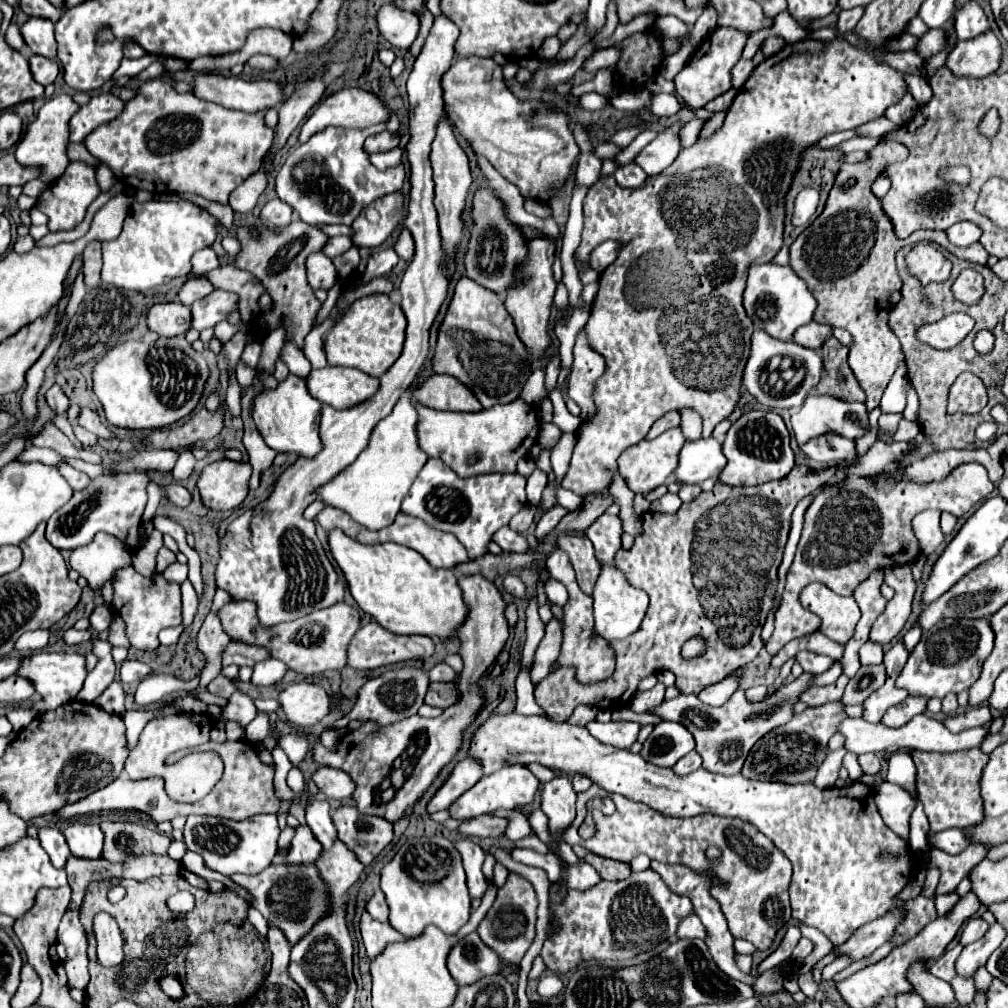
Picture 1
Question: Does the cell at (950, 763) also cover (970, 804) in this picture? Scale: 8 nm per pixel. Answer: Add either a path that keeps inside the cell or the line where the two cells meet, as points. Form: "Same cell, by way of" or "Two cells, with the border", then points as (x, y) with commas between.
Same cell, by way of (958, 784)

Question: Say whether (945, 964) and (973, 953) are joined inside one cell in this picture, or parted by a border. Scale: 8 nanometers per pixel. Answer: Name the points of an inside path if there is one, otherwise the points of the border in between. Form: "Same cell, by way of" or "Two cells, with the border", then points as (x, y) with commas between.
Two cells, with the border (957, 977), (955, 971), (955, 963), (963, 947)

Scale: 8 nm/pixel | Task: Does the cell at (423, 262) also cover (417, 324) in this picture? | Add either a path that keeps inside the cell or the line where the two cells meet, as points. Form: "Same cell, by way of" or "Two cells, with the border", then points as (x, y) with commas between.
Same cell, by way of (418, 284)

